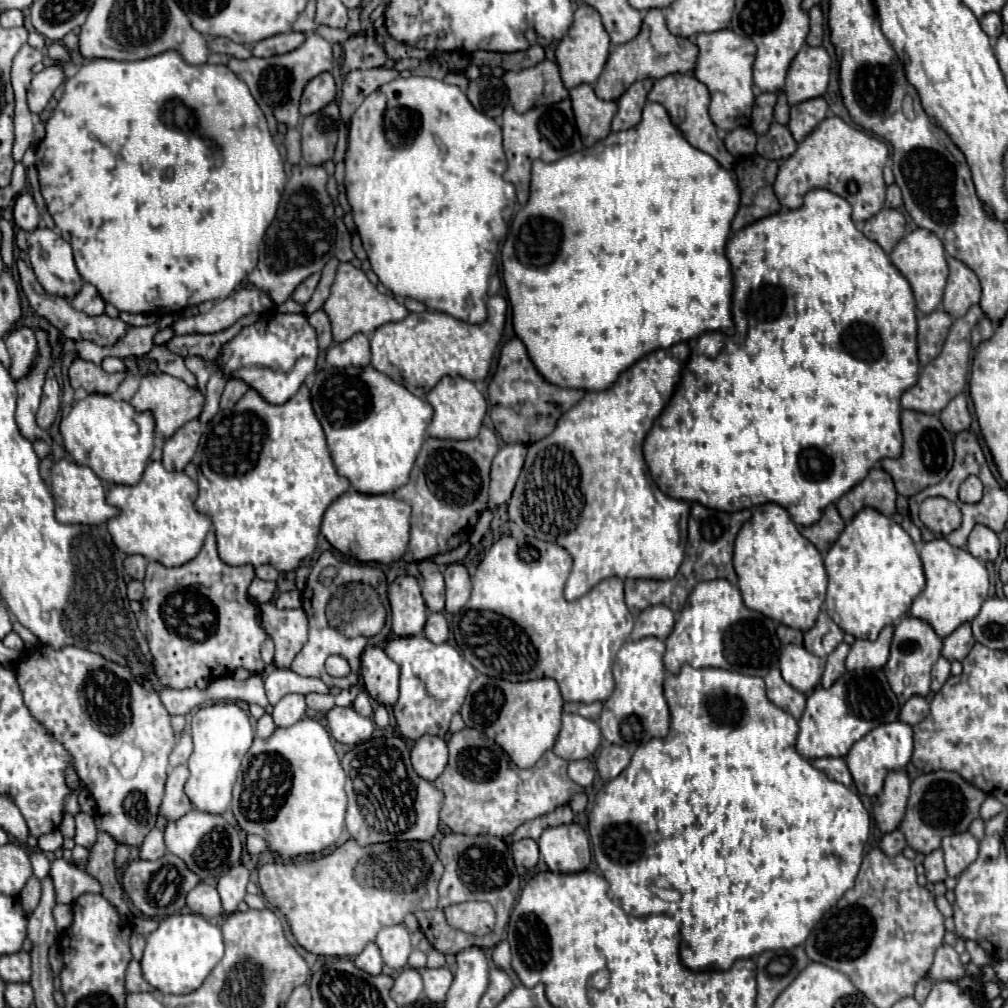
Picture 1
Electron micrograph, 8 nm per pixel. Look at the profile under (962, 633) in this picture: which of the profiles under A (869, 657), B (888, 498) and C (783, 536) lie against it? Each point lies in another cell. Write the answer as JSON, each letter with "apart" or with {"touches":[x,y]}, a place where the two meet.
{"A":"apart","B":"apart","C":"apart"}

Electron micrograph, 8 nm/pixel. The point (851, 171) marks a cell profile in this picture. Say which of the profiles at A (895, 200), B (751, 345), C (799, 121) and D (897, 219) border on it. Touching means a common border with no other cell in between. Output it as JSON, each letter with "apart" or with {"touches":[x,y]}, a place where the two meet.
{"A":{"touches":[885,196]},"B":{"touches":[829,191]},"C":{"touches":[813,128]},"D":{"touches":[871,216]}}

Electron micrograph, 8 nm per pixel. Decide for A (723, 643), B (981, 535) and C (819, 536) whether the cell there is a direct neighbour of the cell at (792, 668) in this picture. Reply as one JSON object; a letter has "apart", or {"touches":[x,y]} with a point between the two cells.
{"A":{"touches":[779,656]},"B":"apart","C":"apart"}

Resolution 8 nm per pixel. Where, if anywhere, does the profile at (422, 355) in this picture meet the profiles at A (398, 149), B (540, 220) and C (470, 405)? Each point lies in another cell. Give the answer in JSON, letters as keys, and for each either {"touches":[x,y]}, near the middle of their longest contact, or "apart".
{"A":{"touches":[460,319]},"B":{"touches":[507,307]},"C":{"touches":[451,376]}}

